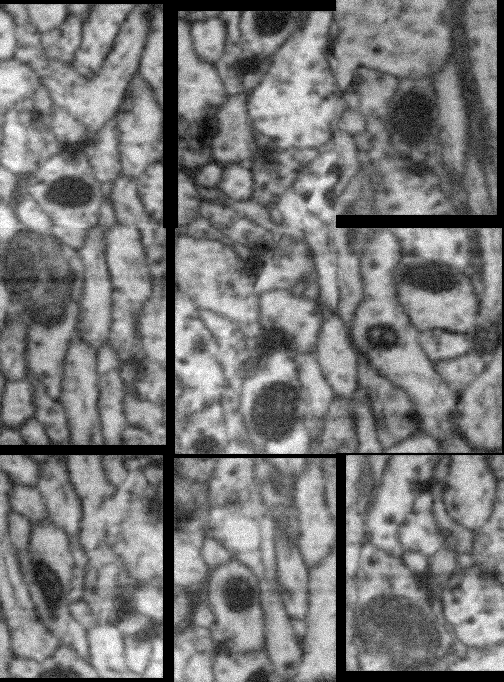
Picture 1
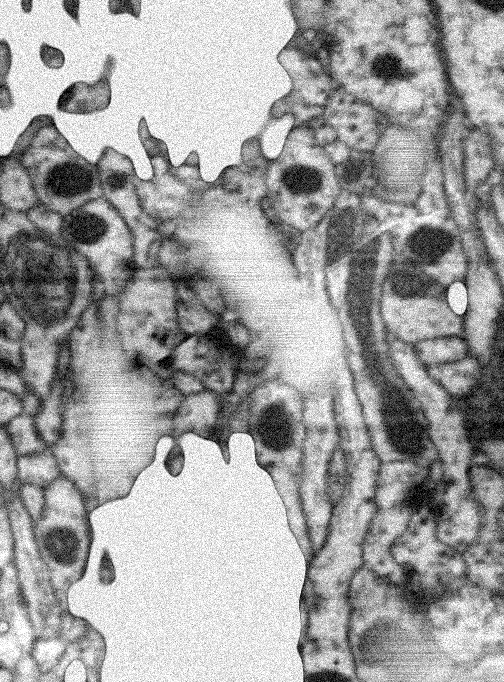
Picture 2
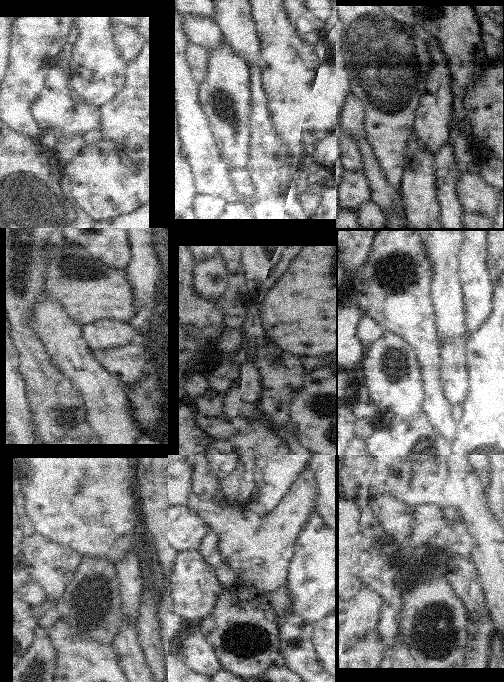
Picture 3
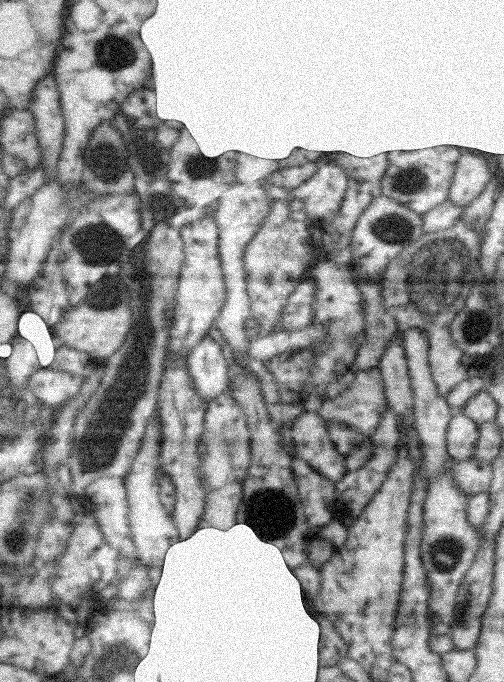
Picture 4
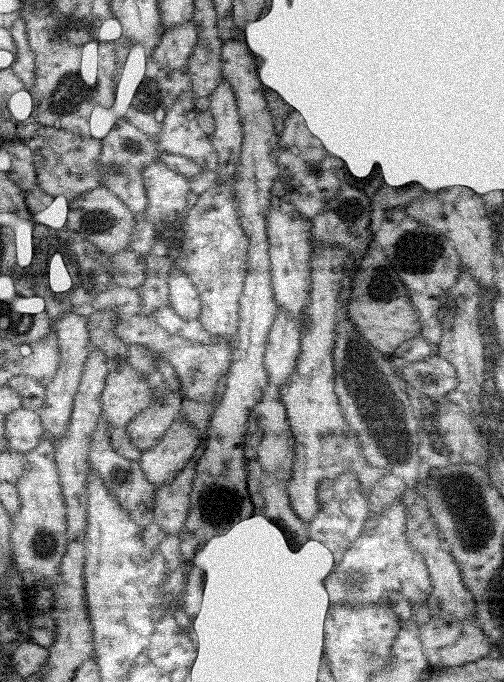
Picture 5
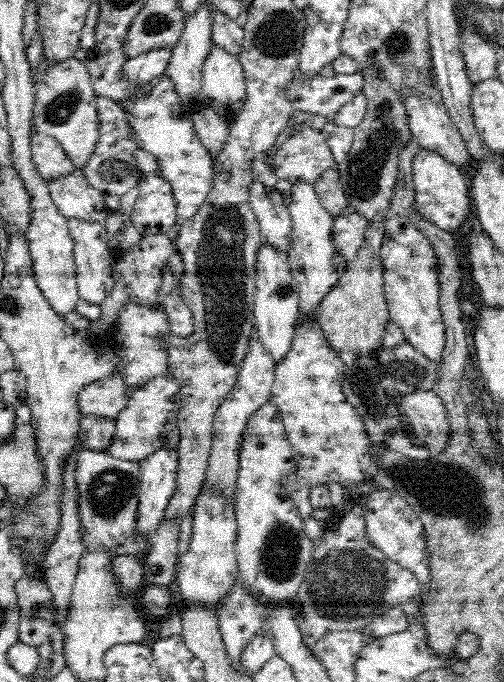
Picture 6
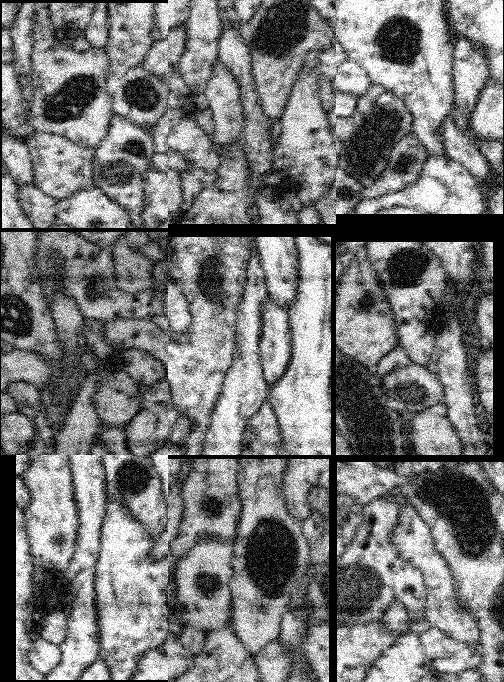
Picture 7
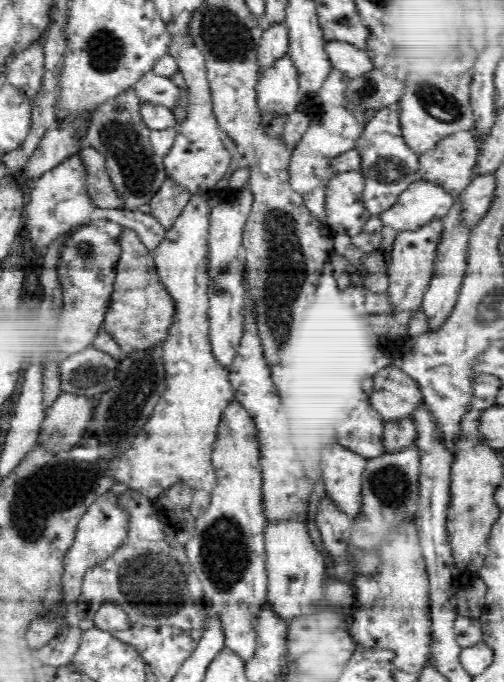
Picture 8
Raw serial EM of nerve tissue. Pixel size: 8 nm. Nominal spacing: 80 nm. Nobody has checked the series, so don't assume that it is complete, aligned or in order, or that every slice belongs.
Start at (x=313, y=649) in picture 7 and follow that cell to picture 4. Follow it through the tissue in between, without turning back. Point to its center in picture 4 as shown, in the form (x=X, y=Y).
(x=124, y=637)

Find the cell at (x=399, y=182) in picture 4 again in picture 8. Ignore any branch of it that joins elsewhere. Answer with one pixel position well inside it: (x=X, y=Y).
(x=450, y=164)

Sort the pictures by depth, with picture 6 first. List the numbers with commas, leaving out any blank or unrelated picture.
6, 8, 7, 5, 4, 2, 3, 1

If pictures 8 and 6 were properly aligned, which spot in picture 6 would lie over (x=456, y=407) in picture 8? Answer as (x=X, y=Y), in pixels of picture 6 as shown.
(x=47, y=407)

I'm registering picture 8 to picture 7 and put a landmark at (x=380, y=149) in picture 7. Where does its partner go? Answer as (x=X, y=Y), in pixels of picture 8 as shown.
(x=121, y=163)

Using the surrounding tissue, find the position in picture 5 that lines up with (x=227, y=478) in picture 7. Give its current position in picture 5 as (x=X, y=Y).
(x=234, y=475)

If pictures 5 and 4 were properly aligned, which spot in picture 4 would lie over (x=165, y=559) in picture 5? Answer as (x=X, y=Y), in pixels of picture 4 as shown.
(x=326, y=566)

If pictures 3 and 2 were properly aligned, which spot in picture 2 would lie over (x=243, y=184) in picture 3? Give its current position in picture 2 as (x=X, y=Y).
(x=85, y=629)

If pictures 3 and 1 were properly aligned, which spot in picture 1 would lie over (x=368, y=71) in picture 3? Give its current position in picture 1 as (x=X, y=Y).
(x=26, y=286)

